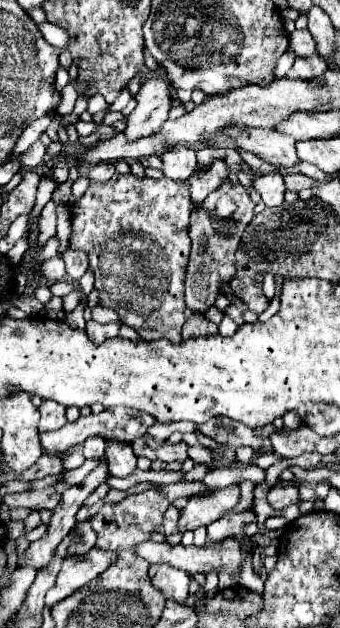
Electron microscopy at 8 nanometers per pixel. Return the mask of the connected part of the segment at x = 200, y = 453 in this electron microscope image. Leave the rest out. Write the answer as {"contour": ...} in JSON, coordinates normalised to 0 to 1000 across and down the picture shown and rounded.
{"contour":[[[574,686],[541,691],[541,704],[559,710],[553,726],[571,732],[571,739],[624,739],[624,732],[629,732],[624,720],[576,701]]]}

